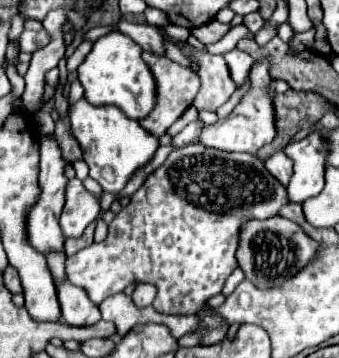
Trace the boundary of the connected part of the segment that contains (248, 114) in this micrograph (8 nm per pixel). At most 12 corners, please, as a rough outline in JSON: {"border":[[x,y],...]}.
{"border":[[267,59],[253,65],[251,91],[199,143],[257,153],[275,137]]}

